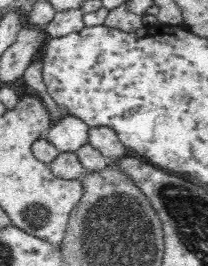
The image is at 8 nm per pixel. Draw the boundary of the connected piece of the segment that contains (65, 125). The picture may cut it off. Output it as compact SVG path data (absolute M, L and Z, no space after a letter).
M65 111L62 114L63 120L53 122L53 126L47 130L48 133L45 135L45 138L60 153L77 153L77 150L88 144L89 126L83 120L67 114Z

